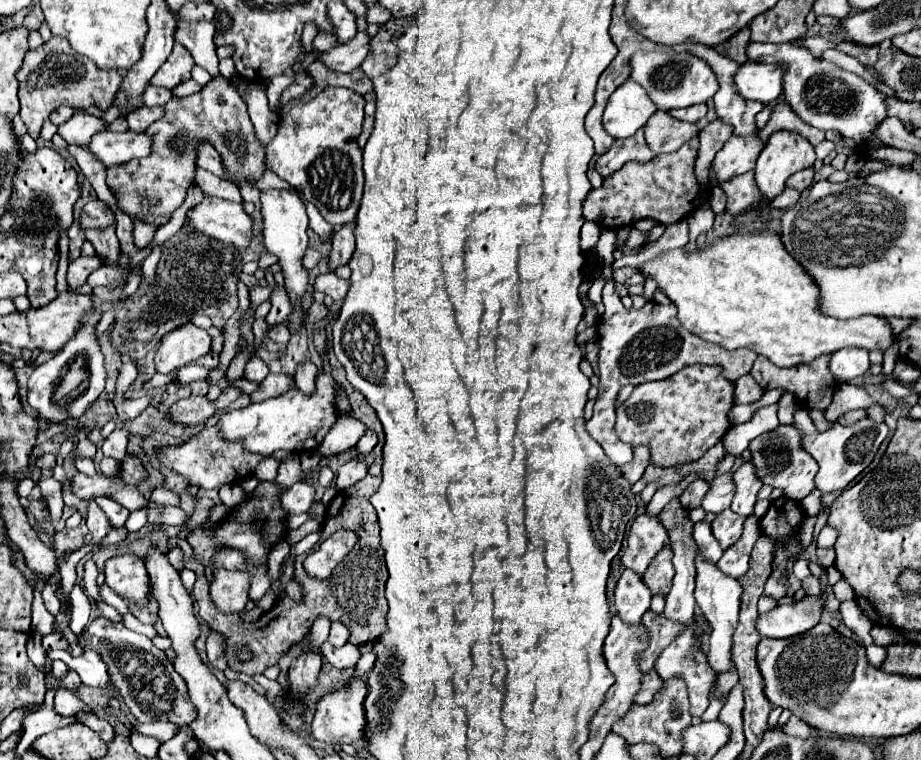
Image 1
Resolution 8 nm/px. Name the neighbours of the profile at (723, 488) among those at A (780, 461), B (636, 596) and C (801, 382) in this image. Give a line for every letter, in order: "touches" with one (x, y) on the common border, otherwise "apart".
A: apart
B: apart
C: apart

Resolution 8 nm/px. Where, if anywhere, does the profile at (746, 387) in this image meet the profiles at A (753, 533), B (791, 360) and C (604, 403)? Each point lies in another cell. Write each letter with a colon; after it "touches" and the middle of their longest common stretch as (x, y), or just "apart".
A: apart
B: apart
C: touches (741, 376)

